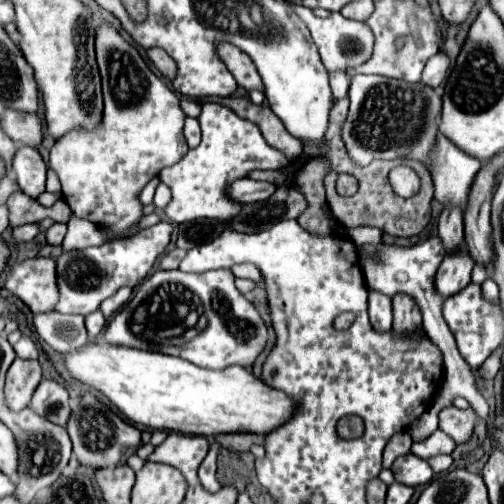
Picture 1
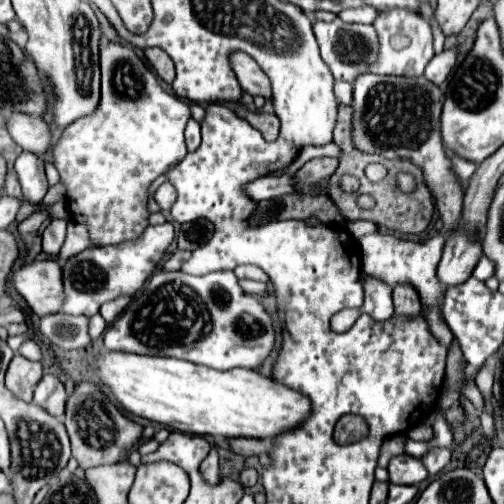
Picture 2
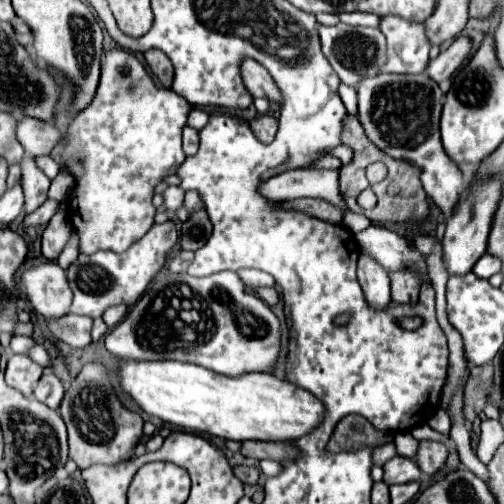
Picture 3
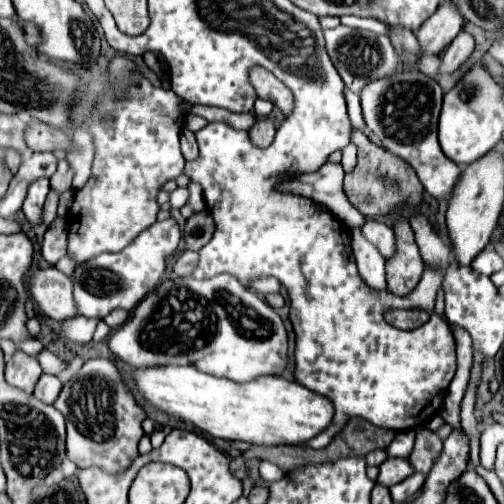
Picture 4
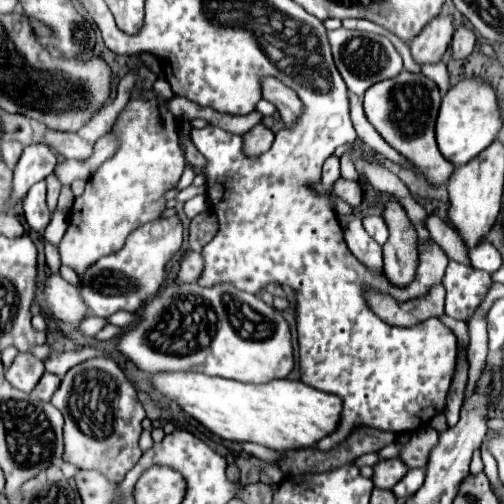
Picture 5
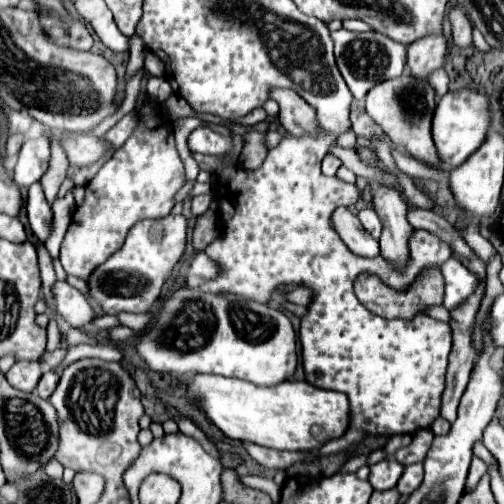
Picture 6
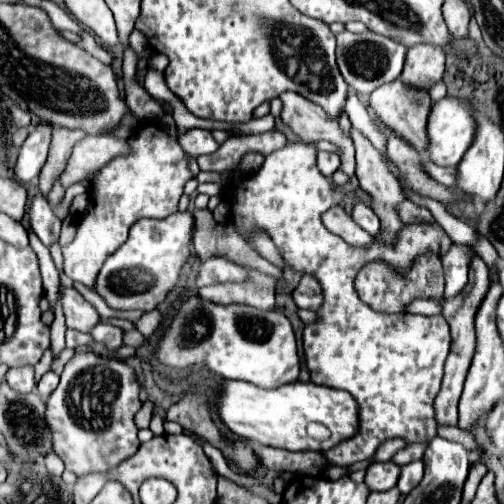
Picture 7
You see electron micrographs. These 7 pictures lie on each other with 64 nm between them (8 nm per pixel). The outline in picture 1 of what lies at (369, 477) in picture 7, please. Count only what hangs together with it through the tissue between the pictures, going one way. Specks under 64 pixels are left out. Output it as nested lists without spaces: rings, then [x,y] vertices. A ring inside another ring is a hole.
[[[406,454],[406,456],[396,458],[390,470],[394,474],[394,480],[400,482],[400,484],[406,484],[406,486],[428,484],[432,480],[432,476],[434,476],[428,462],[414,456],[414,454]]]

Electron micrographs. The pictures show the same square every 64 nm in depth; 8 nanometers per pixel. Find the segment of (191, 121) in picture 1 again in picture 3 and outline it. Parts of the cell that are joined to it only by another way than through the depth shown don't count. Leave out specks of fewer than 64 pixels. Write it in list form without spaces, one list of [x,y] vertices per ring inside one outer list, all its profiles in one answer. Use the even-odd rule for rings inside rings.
[[[190,126],[184,128],[184,136],[182,136],[182,148],[186,156],[194,156],[198,152],[198,132]]]

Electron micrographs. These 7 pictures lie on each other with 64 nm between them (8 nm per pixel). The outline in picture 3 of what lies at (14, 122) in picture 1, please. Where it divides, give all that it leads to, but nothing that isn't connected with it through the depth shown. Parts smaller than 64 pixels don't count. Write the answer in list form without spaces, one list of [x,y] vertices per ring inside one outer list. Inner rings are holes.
[[[24,118],[18,124],[18,140],[24,146],[26,154],[40,156],[50,154],[52,148],[62,140],[60,130],[52,122],[42,122],[36,118]]]

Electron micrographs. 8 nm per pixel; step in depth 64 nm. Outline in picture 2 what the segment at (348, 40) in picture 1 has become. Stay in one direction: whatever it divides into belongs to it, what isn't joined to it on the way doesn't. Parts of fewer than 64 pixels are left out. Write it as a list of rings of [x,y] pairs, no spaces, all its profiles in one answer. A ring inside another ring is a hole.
[[[340,18],[334,22],[314,22],[314,34],[322,52],[322,60],[330,66],[336,80],[354,82],[356,76],[366,74],[368,66],[376,62],[378,56],[378,34],[374,26],[366,24],[346,24]]]

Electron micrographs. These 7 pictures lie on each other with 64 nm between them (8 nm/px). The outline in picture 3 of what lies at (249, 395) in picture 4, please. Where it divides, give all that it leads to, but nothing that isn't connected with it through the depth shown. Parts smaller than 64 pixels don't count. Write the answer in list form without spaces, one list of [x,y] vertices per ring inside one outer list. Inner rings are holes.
[[[122,360],[118,382],[144,412],[186,430],[206,432],[226,440],[294,442],[316,430],[324,418],[324,404],[316,396],[272,374],[228,378],[188,362]]]

